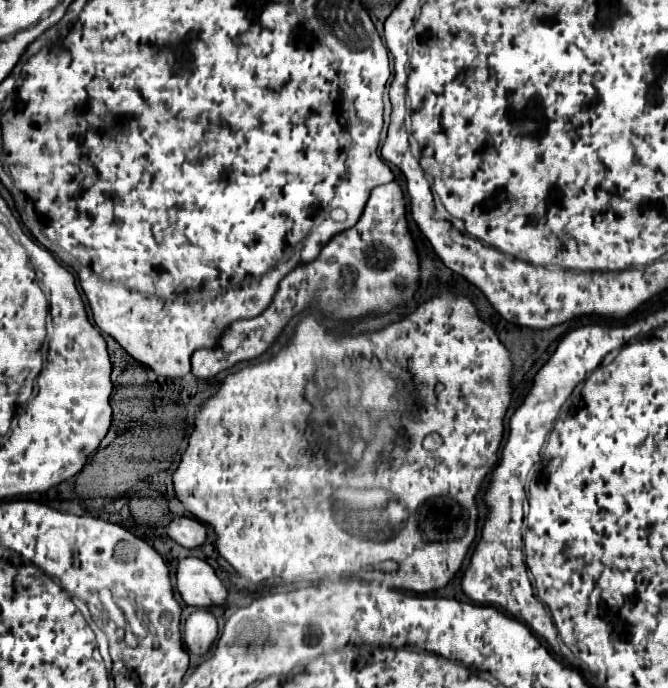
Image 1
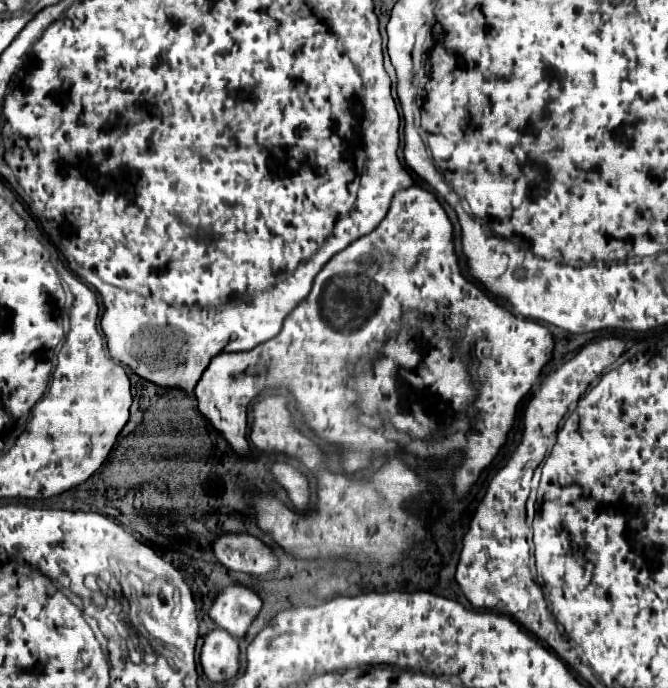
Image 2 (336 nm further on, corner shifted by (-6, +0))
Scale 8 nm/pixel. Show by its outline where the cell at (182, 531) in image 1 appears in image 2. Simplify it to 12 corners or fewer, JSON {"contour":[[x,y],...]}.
{"contour":[[224,533],[214,557],[232,571],[264,575],[278,559],[248,533]]}

